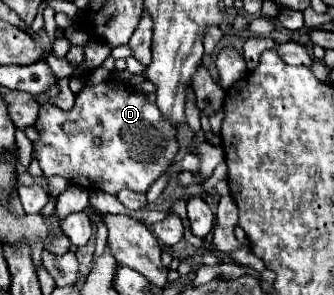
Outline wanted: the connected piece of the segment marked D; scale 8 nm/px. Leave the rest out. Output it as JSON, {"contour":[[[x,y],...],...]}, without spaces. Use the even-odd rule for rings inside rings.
{"contour":[[[104,80],[100,84],[86,86],[76,96],[74,108],[68,112],[44,104],[40,108],[36,130],[40,136],[32,142],[34,156],[38,158],[46,178],[58,174],[74,186],[82,186],[86,190],[96,188],[112,196],[122,188],[146,192],[168,170],[178,152],[174,126],[162,118],[156,104],[148,102],[146,94],[122,80]],[[68,120],[76,122],[76,134],[64,132],[64,124]],[[94,138],[100,138],[102,145],[95,146]]]}

